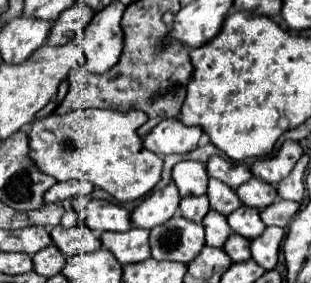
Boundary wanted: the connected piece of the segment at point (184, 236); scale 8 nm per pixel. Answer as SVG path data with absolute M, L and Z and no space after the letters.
M180 214L150 230L150 252L154 260L176 260L188 264L204 246L202 224L190 222Z

